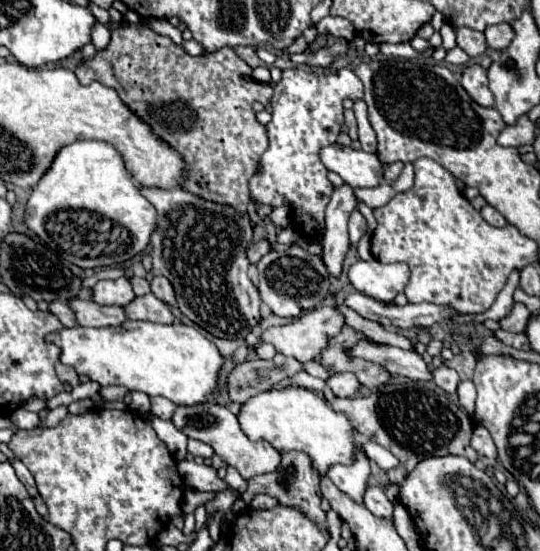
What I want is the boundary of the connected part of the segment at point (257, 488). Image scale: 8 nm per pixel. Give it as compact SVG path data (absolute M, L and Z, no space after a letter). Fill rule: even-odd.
M285 452L281 456L281 468L277 468L277 474L269 474L269 476L255 476L249 480L249 488L245 494L241 494L241 500L249 506L251 498L255 494L269 494L275 496L283 506L297 506L305 516L309 516L319 528L325 528L325 512L321 510L321 492L319 492L319 480L321 474L313 468L313 460L305 454L305 452Z

